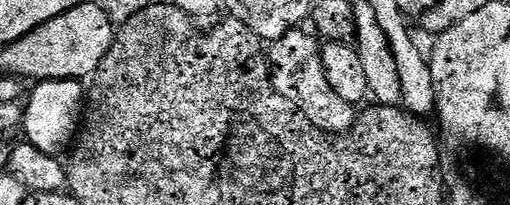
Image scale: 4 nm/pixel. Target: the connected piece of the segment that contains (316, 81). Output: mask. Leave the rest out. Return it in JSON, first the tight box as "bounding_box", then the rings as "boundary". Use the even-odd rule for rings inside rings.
{"bounding_box":[267,30,358,134],"boundary":[[[291,30],[274,42],[267,51],[269,77],[280,95],[290,100],[292,106],[315,127],[332,134],[348,133],[358,120],[357,107],[344,99],[330,86],[326,77],[323,49],[319,39],[304,30]]]}

